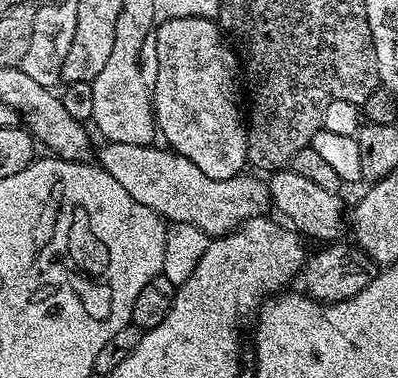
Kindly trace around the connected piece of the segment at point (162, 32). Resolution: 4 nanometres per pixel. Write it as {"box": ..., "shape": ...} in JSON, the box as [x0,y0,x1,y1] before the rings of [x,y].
{"box":[153,17,248,181],"shape":[[[172,17],[154,30],[153,45],[154,41],[153,108],[161,137],[168,141],[166,144],[179,156],[189,159],[198,169],[205,171],[209,179],[224,181],[240,176],[244,172],[243,165],[248,164],[247,125],[244,110],[242,113],[235,102],[237,53],[225,40],[222,28],[209,17]]]}

